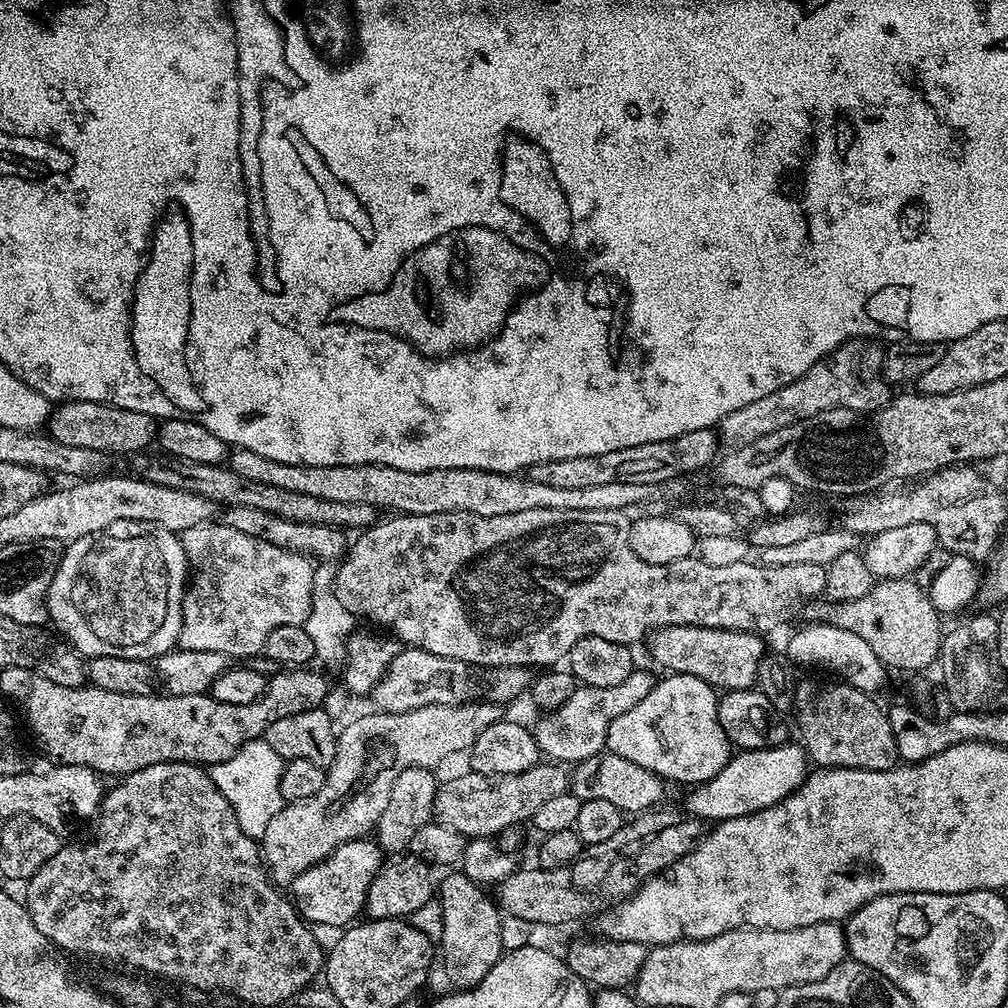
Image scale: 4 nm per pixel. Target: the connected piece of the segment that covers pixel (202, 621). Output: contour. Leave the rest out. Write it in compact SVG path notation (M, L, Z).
M209 522L198 526L190 526L190 530L179 533L179 537L186 565L186 587L184 590L184 601L182 602L182 630L180 631L179 647L186 650L215 650L233 658L239 658L239 656L256 658L263 653L270 630L274 630L278 626L303 624L310 614L312 591L314 590L314 564L309 557L300 556L288 548L270 546L270 542L262 542L258 538L250 538L250 534L242 534L239 530L230 530L230 526L226 526L222 522Z

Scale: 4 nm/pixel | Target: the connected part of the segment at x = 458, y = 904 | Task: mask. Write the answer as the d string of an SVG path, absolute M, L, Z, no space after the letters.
M462 872L450 874L438 884L444 972L450 986L457 991L476 988L504 952L500 938L502 916L497 905L489 897L483 897L484 892L481 885L466 878Z

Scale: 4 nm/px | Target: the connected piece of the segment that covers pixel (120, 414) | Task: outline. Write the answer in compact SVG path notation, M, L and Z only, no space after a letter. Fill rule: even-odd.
M66 400L57 403L48 417L47 435L62 442L62 446L78 446L82 450L111 452L140 452L153 447L158 436L157 417L142 414L138 410L126 410L113 404L99 404L85 400Z

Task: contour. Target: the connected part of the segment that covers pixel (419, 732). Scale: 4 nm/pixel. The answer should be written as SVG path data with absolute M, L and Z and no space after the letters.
M491 702L476 703L428 706L410 710L406 714L372 710L368 717L340 728L336 738L336 753L332 763L327 765L322 790L318 790L314 798L285 803L284 808L278 810L274 818L270 818L263 836L259 837L262 864L268 879L277 886L283 884L290 886L296 881L298 874L310 870L310 866L322 863L326 857L334 854L334 850L338 850L338 846L351 840L365 839L375 829L378 818L382 818L382 810L386 810L386 802L390 802L390 790L394 778L398 778L402 770L435 769L436 764L442 763L447 756L452 756L455 752L467 753L478 738L478 734L502 716L501 709L497 705Z

